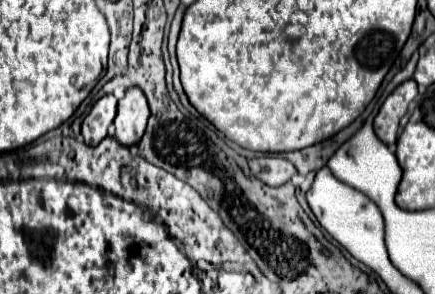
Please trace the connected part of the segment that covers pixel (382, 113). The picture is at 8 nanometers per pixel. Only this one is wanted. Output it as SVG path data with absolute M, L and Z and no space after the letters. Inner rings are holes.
M413 79L401 83L395 87L395 91L383 101L377 117L375 117L375 133L381 141L385 141L387 147L395 147L397 141L397 131L399 131L399 119L405 115L407 105L415 99L417 95L417 83Z

